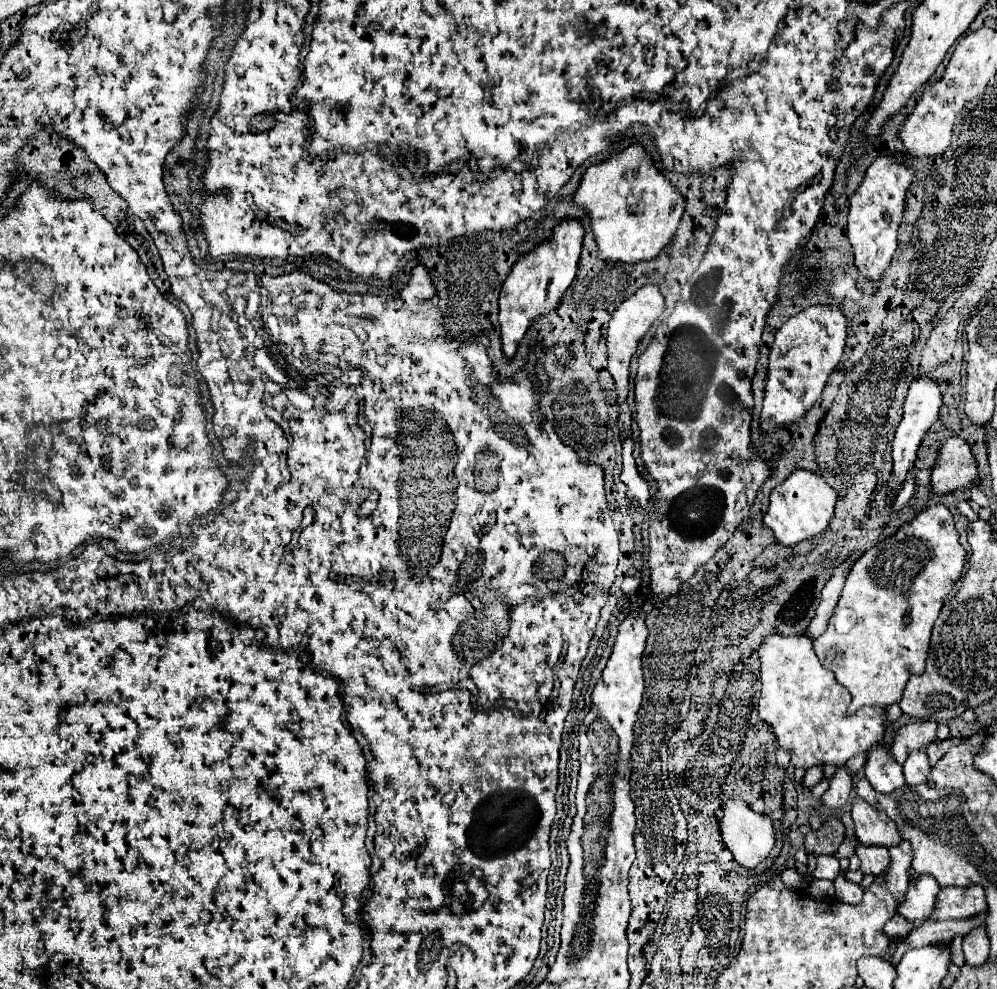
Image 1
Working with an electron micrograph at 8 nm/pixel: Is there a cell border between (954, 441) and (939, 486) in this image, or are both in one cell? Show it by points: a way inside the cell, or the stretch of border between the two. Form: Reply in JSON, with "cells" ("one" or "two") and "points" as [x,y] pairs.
{"cells":"one","points":[[940,485]]}

